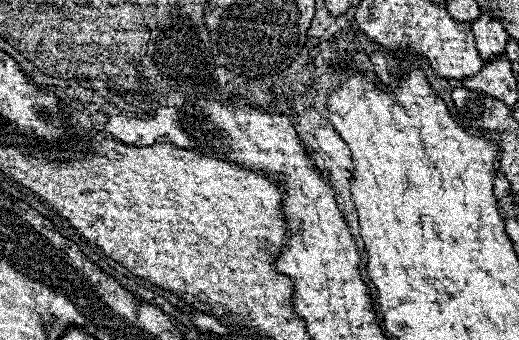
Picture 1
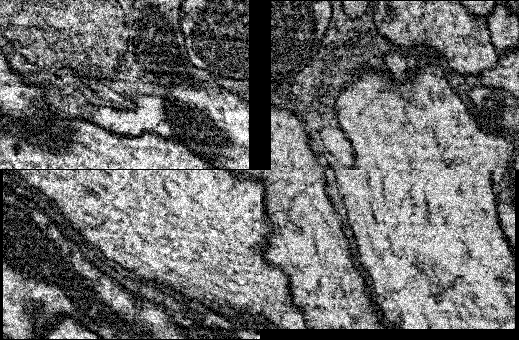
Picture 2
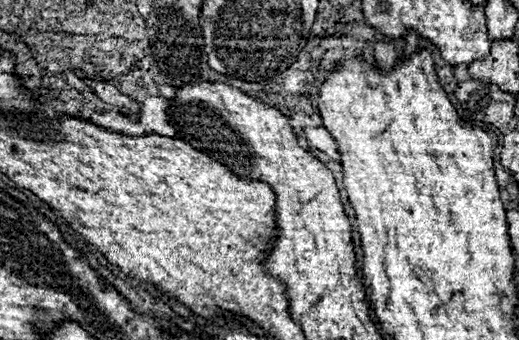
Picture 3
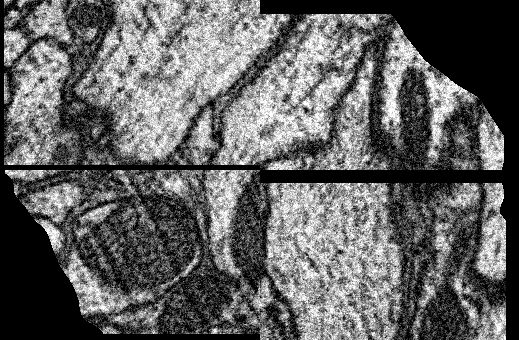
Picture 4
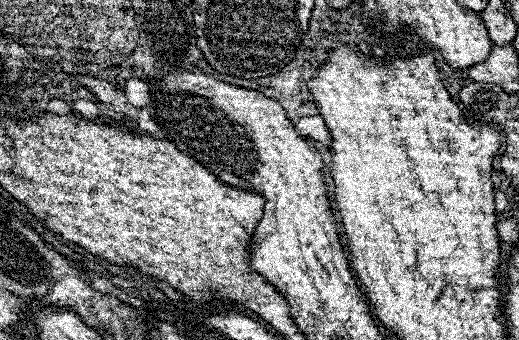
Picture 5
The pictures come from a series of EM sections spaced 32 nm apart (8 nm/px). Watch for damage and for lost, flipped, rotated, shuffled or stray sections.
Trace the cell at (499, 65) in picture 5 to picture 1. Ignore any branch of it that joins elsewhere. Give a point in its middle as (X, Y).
(496, 80)

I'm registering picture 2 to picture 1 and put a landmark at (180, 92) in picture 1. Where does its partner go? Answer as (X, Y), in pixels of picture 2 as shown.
(165, 86)

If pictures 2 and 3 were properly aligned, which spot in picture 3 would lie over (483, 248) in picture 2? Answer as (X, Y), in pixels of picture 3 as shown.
(488, 260)

